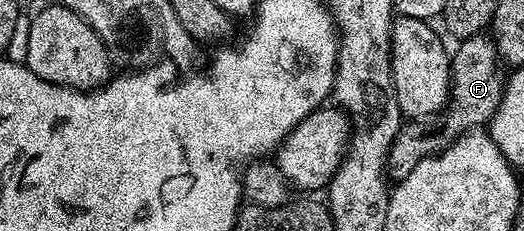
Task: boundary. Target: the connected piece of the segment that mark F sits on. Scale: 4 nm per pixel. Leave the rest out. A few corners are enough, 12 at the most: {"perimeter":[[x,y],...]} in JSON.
{"perimeter":[[494,38],[450,52],[451,94],[434,121],[399,128],[392,180],[490,124],[505,75]]}

